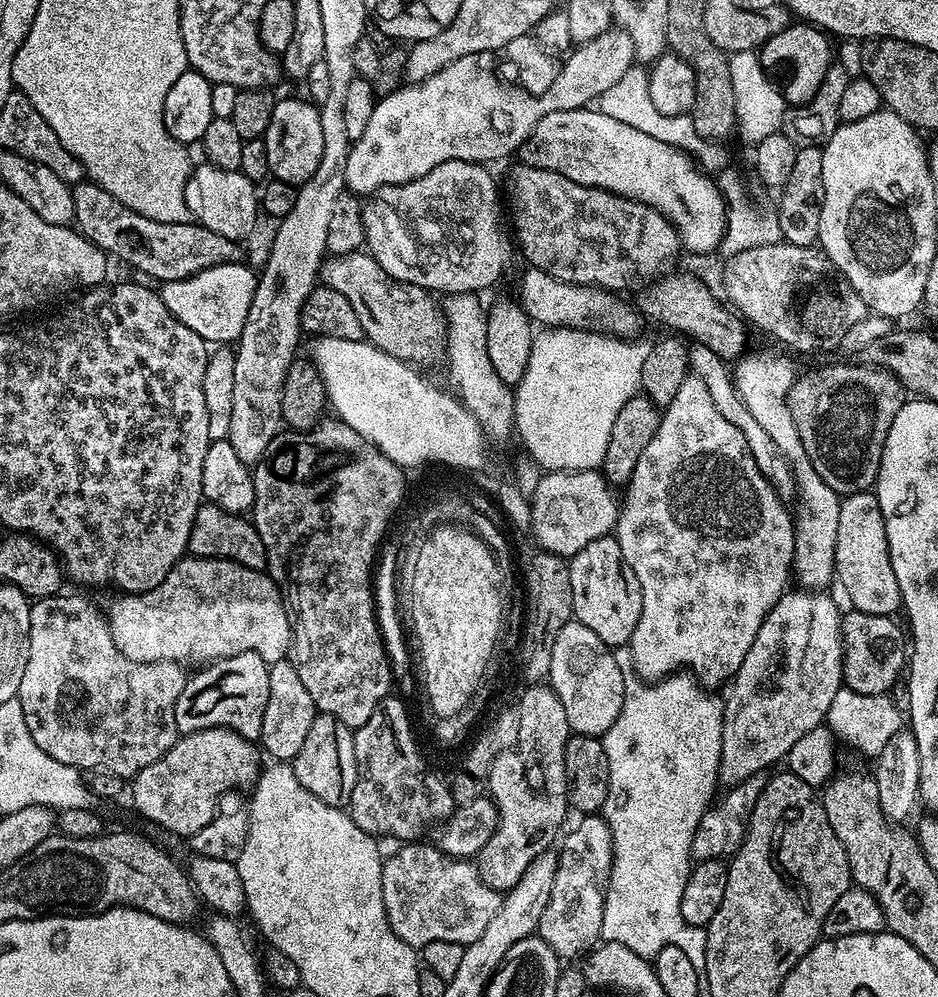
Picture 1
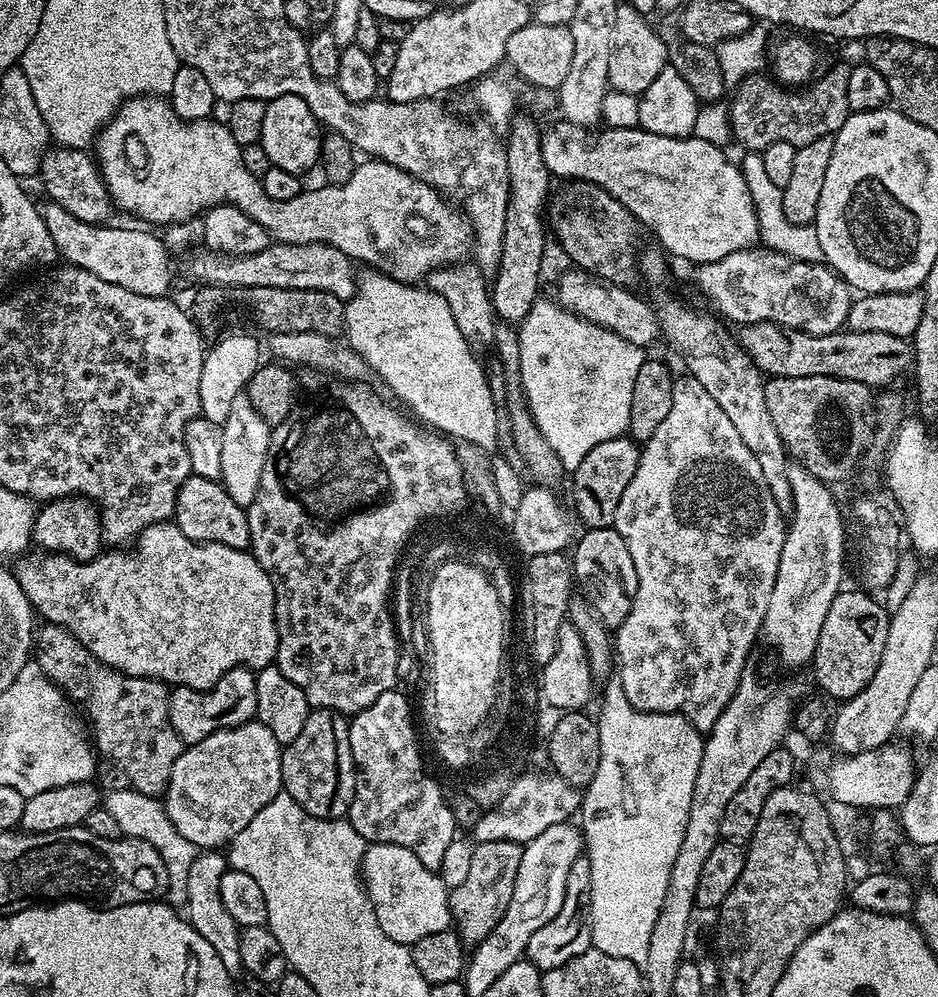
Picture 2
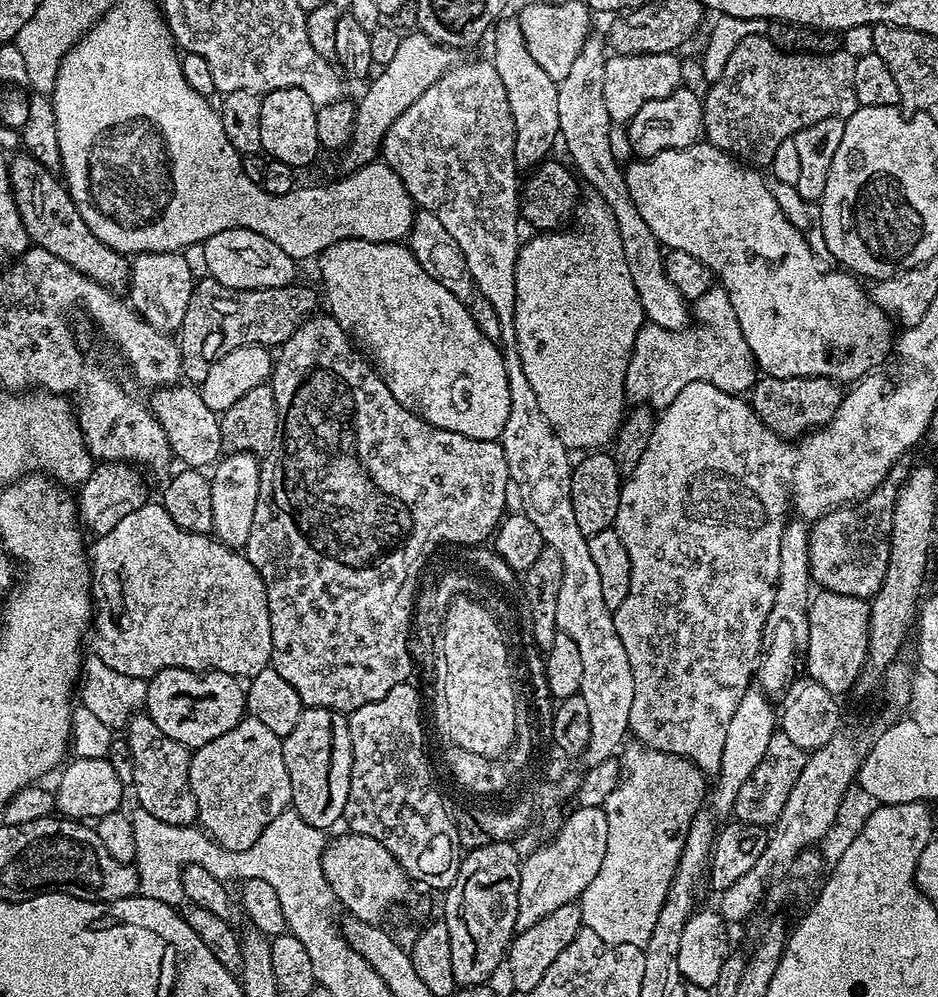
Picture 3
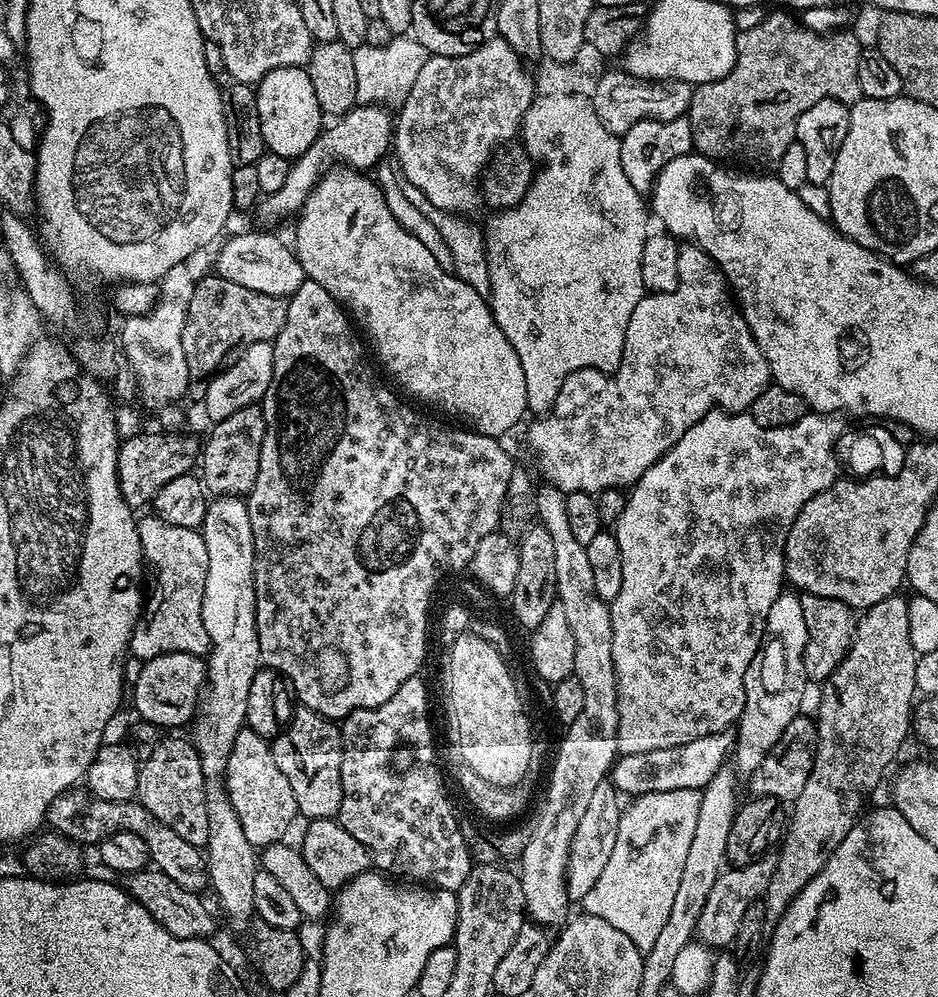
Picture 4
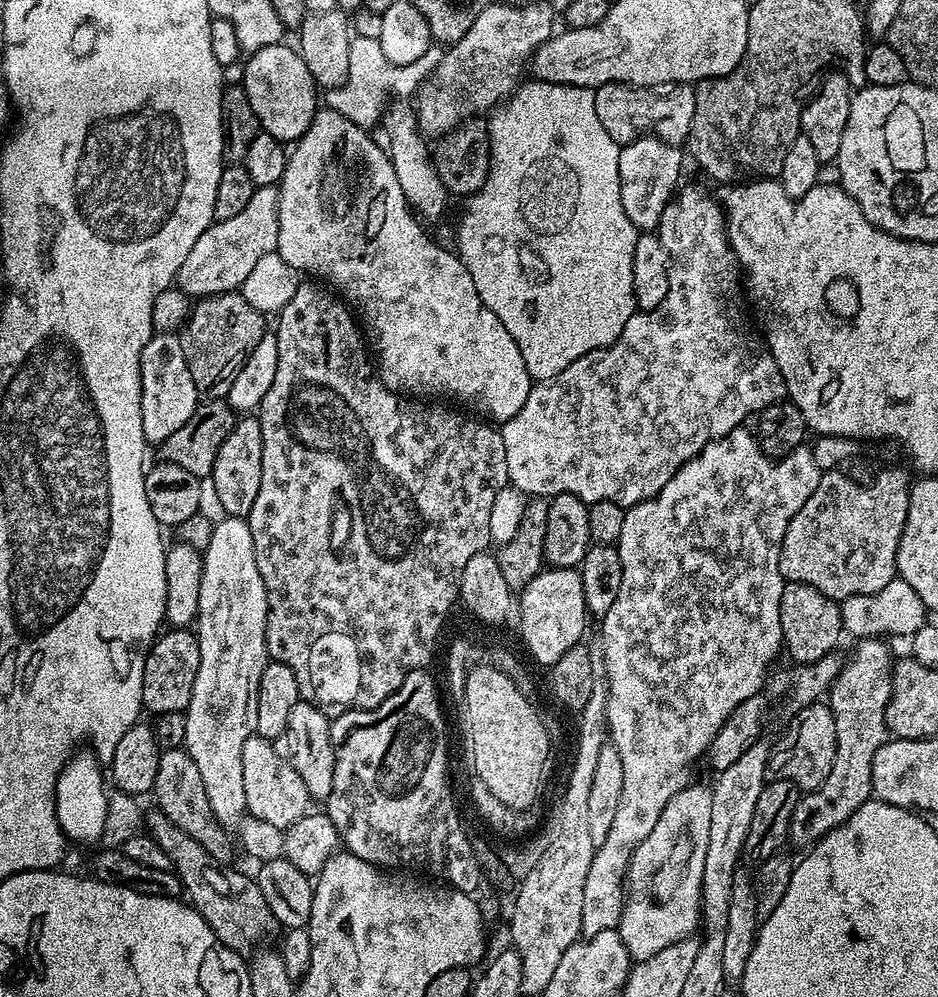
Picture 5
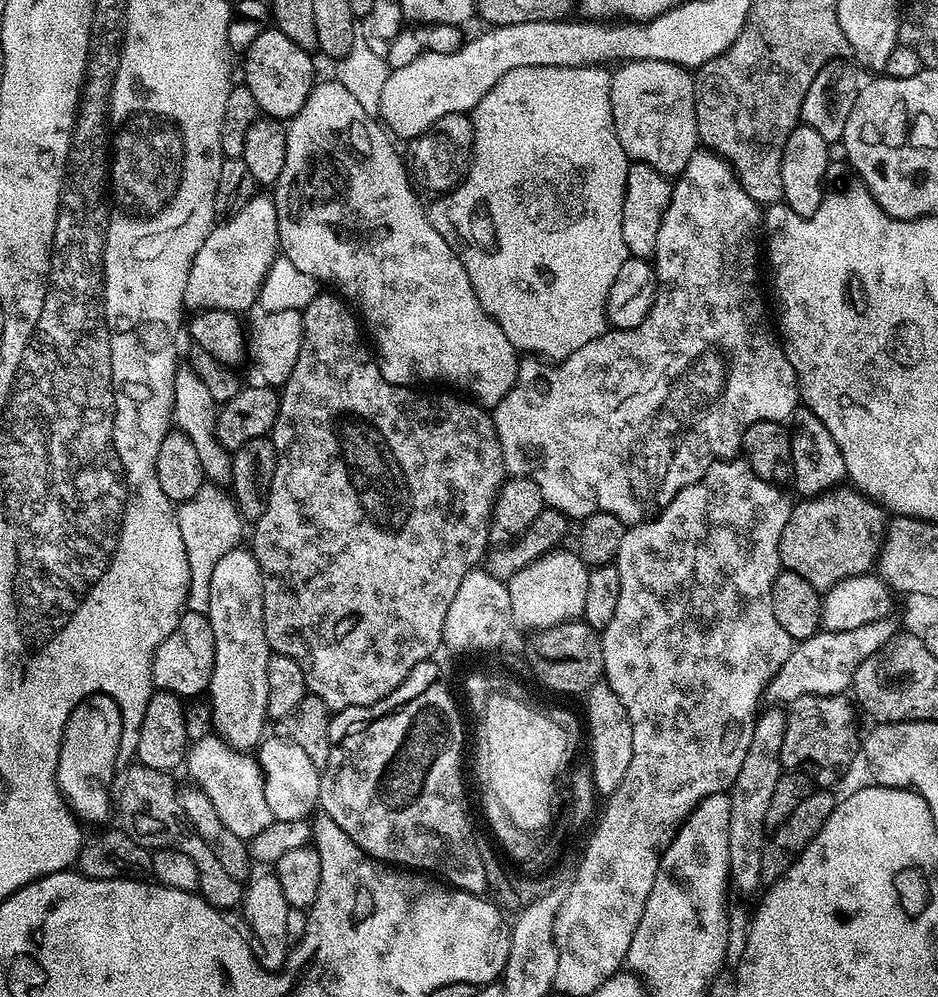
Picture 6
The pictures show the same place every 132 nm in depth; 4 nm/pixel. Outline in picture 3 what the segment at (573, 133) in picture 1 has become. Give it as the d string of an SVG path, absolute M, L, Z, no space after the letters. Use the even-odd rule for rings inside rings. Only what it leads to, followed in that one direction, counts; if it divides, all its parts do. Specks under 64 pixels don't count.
M697 142L688 148L678 150L666 150L662 154L651 158L636 158L631 161L629 168L623 169L624 181L630 190L630 198L634 206L638 206L638 214L642 214L646 226L650 226L652 233L656 235L661 245L668 250L686 250L686 254L694 254L718 281L719 287L726 290L730 298L730 306L734 306L734 314L738 314L738 326L742 326L742 334L746 338L746 346L750 346L752 358L756 362L757 369L764 376L774 378L798 378L799 376L821 376L826 380L834 380L841 385L848 386L853 382L859 382L869 375L884 359L888 352L894 348L894 332L892 336L893 321L889 313L880 308L872 300L871 295L866 291L865 285L853 273L847 270L835 270L836 272L823 272L816 263L818 257L808 247L808 240L800 230L787 220L782 210L775 201L774 194L768 189L768 180L760 177L755 167L749 166L728 155L721 148L707 142Z

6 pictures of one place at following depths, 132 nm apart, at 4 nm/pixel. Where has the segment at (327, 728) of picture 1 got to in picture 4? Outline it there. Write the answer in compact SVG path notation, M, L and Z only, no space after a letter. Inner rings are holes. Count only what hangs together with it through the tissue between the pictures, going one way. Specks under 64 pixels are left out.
M303 706L297 709L297 712L295 709L291 713L280 735L271 741L274 762L278 762L278 770L286 774L286 782L290 782L290 790L294 790L297 813L301 817L304 816L305 821L331 820L339 813L342 802L342 750L344 749L342 732L337 721L327 720L322 714Z

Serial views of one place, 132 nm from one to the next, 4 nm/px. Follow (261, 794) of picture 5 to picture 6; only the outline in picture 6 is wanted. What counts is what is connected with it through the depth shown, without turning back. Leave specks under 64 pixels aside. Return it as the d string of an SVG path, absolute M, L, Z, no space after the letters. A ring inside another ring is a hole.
M268 734L261 739L254 755L256 763L260 765L260 776L264 780L264 794L266 796L266 806L270 806L270 814L273 820L308 820L317 811L320 802L320 773L317 761L302 750L294 742L284 739L282 736Z

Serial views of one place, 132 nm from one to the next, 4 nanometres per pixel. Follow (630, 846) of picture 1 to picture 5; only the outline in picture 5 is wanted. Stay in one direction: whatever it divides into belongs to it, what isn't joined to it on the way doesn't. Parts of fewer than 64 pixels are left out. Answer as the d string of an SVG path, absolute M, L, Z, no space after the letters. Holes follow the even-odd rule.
M693 782L683 788L662 810L662 816L654 825L654 830L634 850L626 873L626 895L624 909L620 915L618 931L633 958L647 958L674 946L680 940L693 935L702 920L700 911L700 891L702 890L702 870L706 866L706 842L710 842L710 798L711 787L706 783Z

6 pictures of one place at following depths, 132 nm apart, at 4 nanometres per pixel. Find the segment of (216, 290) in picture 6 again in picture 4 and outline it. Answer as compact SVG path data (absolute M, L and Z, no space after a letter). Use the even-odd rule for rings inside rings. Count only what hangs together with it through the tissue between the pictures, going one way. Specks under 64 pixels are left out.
M357 105L340 116L335 122L332 122L329 128L327 125L321 131L320 137L312 143L310 150L306 150L301 156L291 161L290 174L286 174L284 185L279 190L267 193L260 203L256 205L254 216L257 216L264 223L261 225L272 226L268 224L276 224L279 220L286 219L287 216L293 215L292 217L295 217L303 209L306 198L315 190L317 182L320 181L321 176L326 171L326 165L329 163L329 161L327 162L328 152L330 155L340 159L337 161L340 161L343 165L355 168L357 171L364 172L373 169L387 155L385 152L387 149L388 151L391 149L394 140L394 118L392 114L389 115L387 112L389 111L383 105Z

